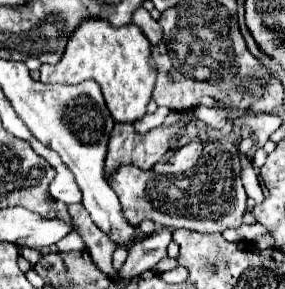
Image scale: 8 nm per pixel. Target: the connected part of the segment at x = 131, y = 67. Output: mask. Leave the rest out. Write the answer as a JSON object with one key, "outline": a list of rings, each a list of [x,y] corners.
{"outline":[[[86,18],[78,24],[68,38],[62,60],[56,66],[40,66],[40,82],[44,84],[78,84],[88,78],[96,80],[114,120],[128,124],[134,124],[146,114],[146,104],[152,98],[156,76],[158,70],[154,66],[152,46],[146,36],[142,36],[134,24],[114,28],[108,20],[98,18]]]}

